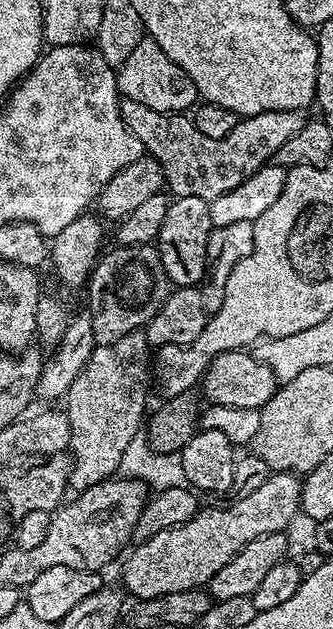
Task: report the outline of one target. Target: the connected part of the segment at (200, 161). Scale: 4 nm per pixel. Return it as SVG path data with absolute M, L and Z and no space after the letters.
M122 98L121 103L124 124L132 132L132 136L136 136L136 140L140 140L143 151L160 164L166 177L169 193L180 198L200 196L206 202L236 188L260 167L267 165L280 148L280 144L284 144L292 136L296 136L304 125L303 115L297 110L269 110L263 114L243 117L236 124L236 128L232 128L232 132L228 132L228 136L224 136L220 140L212 140L212 136L204 136L204 132L200 132L200 128L196 128L185 113L156 112L156 108L148 108L148 104L140 104L131 98Z

